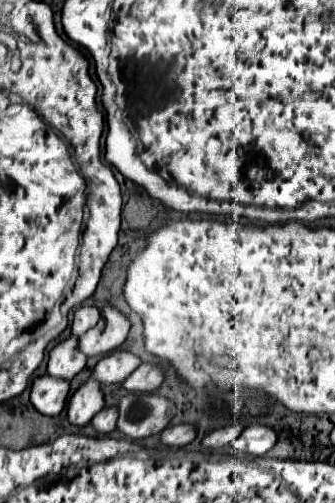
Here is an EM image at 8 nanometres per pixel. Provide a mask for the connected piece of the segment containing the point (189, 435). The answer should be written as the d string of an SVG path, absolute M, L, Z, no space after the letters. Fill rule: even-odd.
M175 425L167 427L161 433L161 443L169 447L183 447L195 439L195 427L193 425Z

